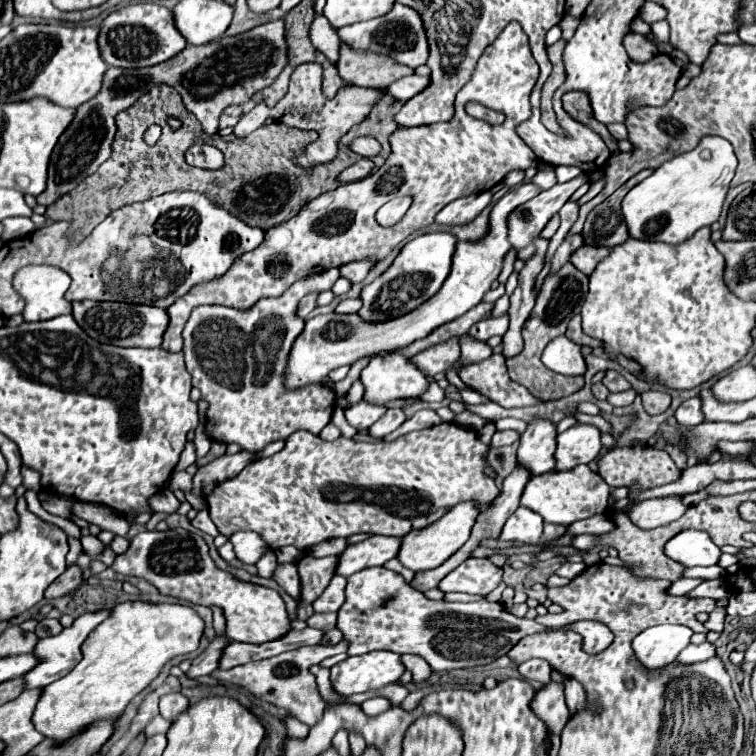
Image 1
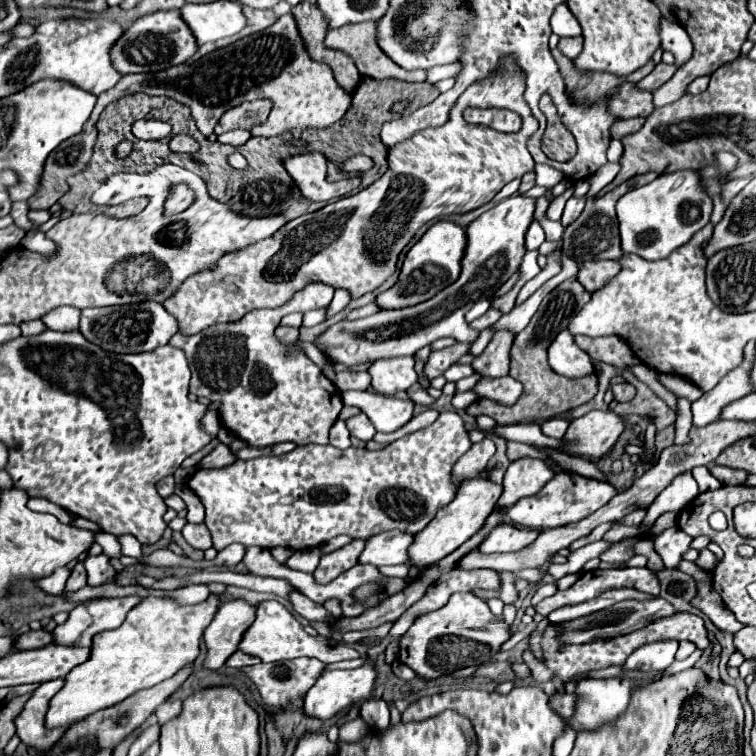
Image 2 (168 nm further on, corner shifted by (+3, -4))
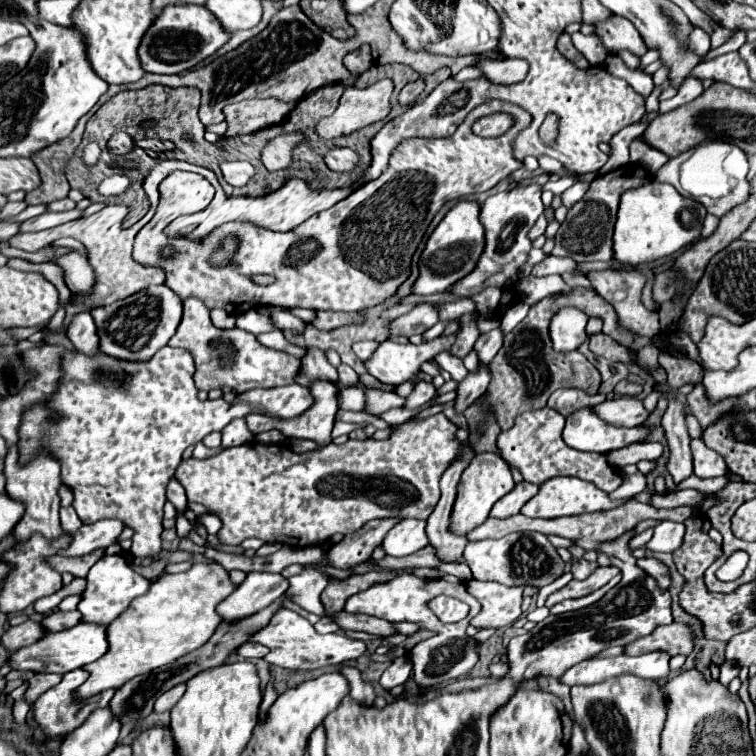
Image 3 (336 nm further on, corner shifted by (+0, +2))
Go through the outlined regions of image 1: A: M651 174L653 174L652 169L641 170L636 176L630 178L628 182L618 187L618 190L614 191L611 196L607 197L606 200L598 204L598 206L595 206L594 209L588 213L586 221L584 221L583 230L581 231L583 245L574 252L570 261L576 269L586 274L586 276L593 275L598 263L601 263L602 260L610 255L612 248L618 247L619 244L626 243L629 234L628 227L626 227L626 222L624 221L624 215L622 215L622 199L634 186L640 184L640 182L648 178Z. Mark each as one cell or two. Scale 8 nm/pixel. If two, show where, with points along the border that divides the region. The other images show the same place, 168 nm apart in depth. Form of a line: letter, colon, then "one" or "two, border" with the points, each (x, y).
A: two, border (583, 245), (606, 246), (610, 249)

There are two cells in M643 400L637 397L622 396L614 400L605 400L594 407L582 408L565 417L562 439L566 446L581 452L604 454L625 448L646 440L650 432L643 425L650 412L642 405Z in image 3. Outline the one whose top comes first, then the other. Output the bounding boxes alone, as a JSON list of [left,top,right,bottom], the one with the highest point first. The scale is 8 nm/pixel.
[[593,396,650,428],[562,407,649,455]]

